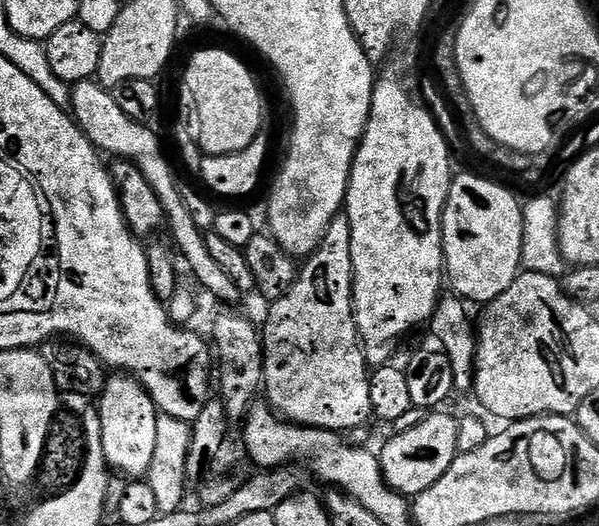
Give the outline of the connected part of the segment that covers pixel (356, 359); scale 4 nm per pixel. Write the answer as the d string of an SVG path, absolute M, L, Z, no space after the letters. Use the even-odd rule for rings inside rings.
M339 214L328 222L328 228L322 241L318 244L317 250L311 256L305 257L303 266L295 275L294 285L280 299L269 305L270 317L266 320L266 329L261 329L262 337L262 378L264 381L264 393L268 399L269 407L277 413L283 421L291 424L302 425L310 428L320 428L339 434L349 433L351 430L361 428L371 419L369 404L369 380L371 373L368 371L366 354L362 351L362 341L358 338L358 327L354 321L354 271L352 270L352 226L345 214Z

